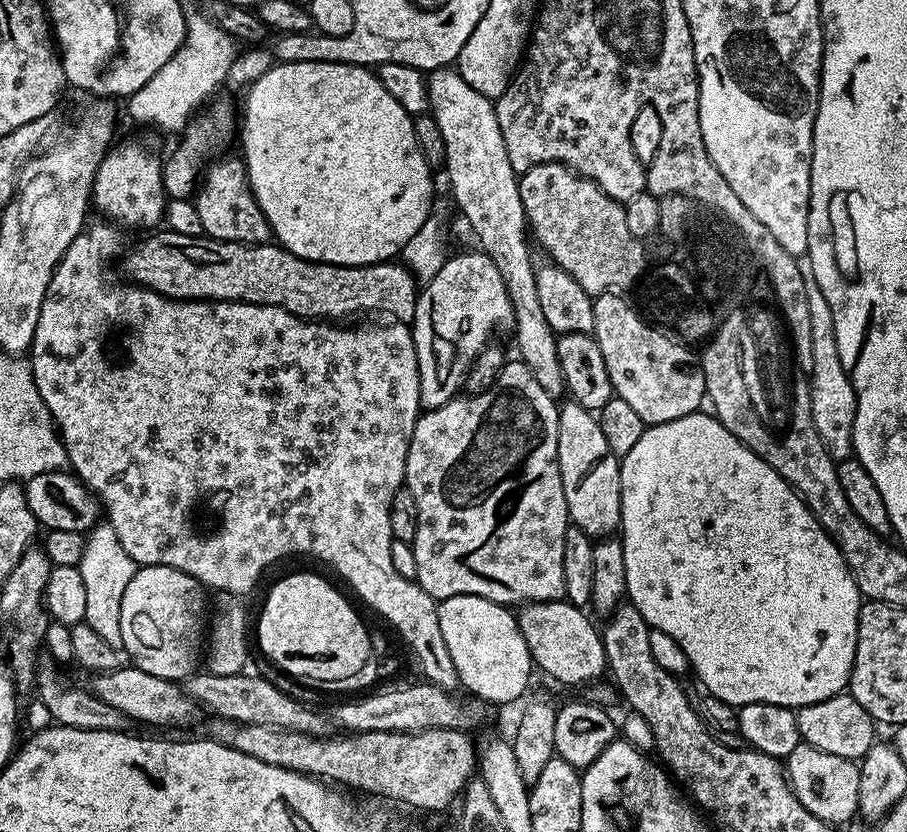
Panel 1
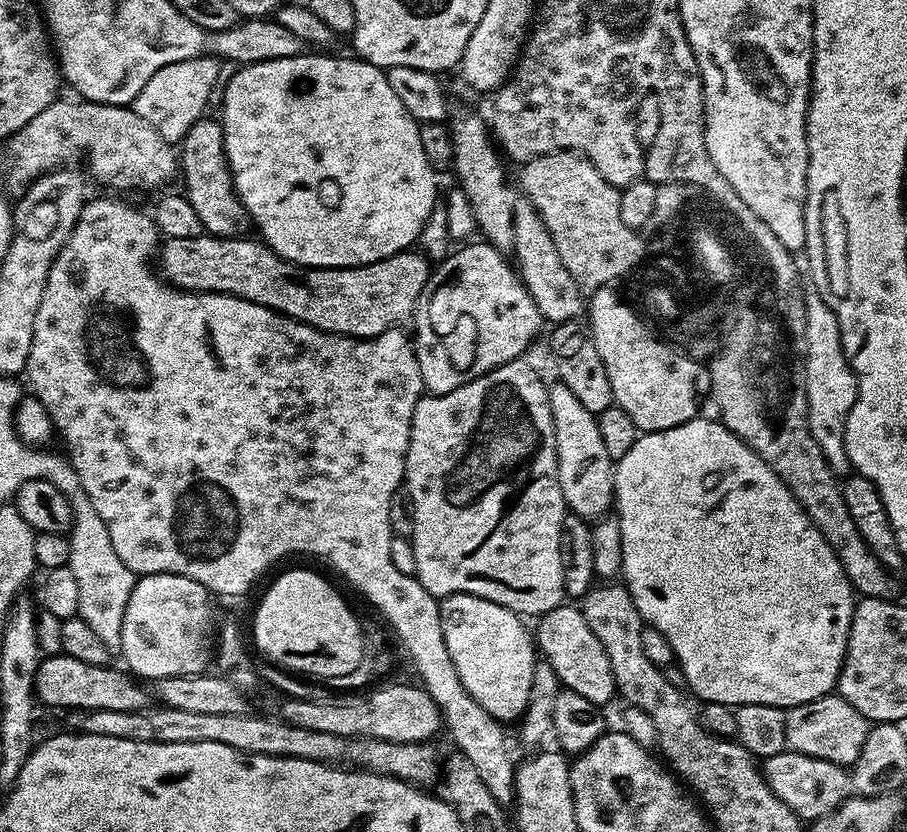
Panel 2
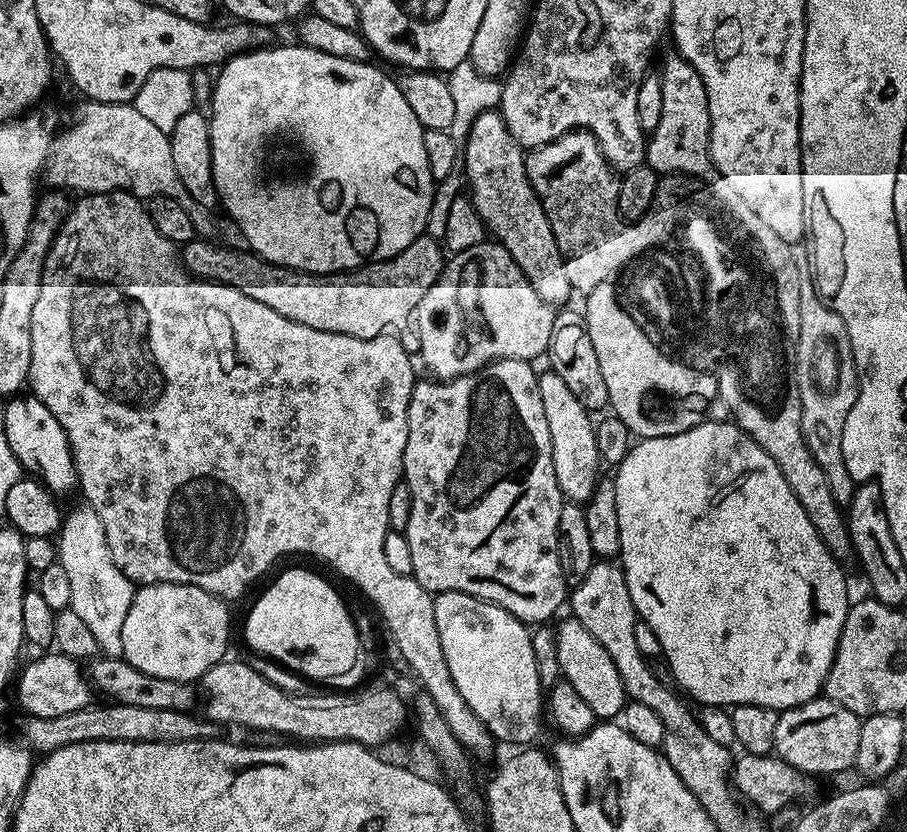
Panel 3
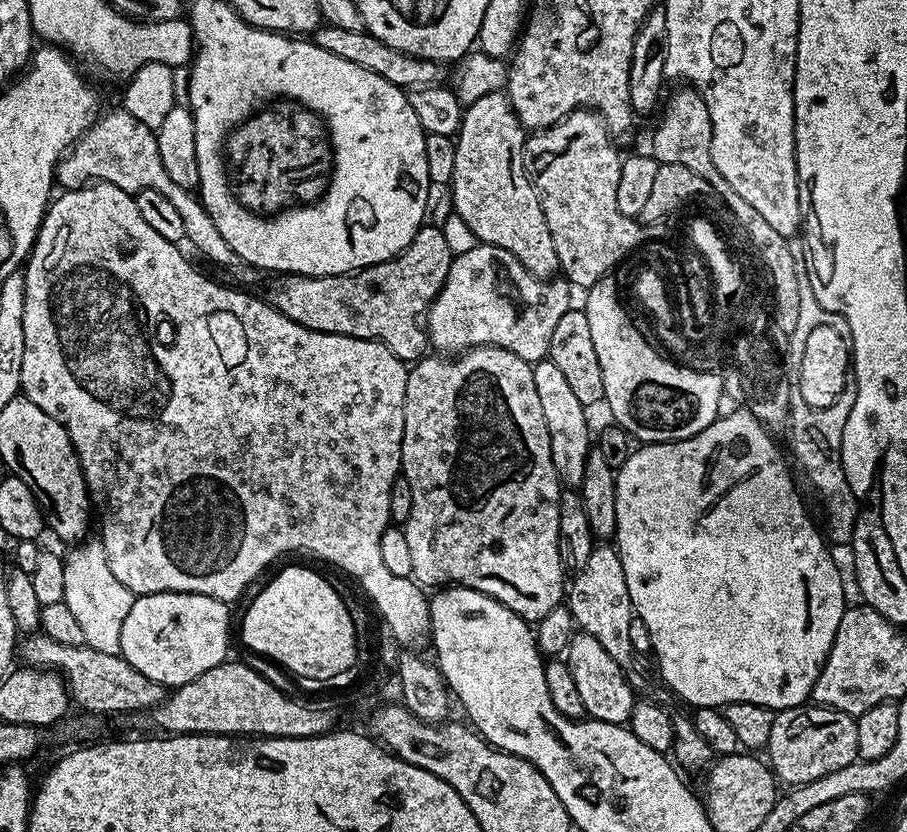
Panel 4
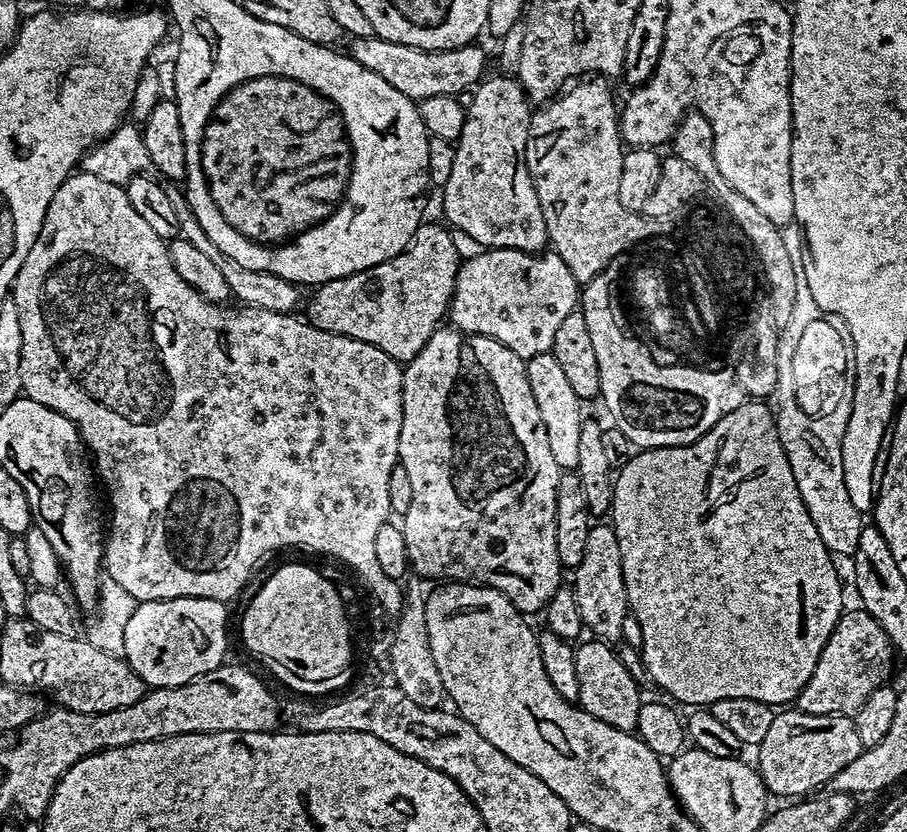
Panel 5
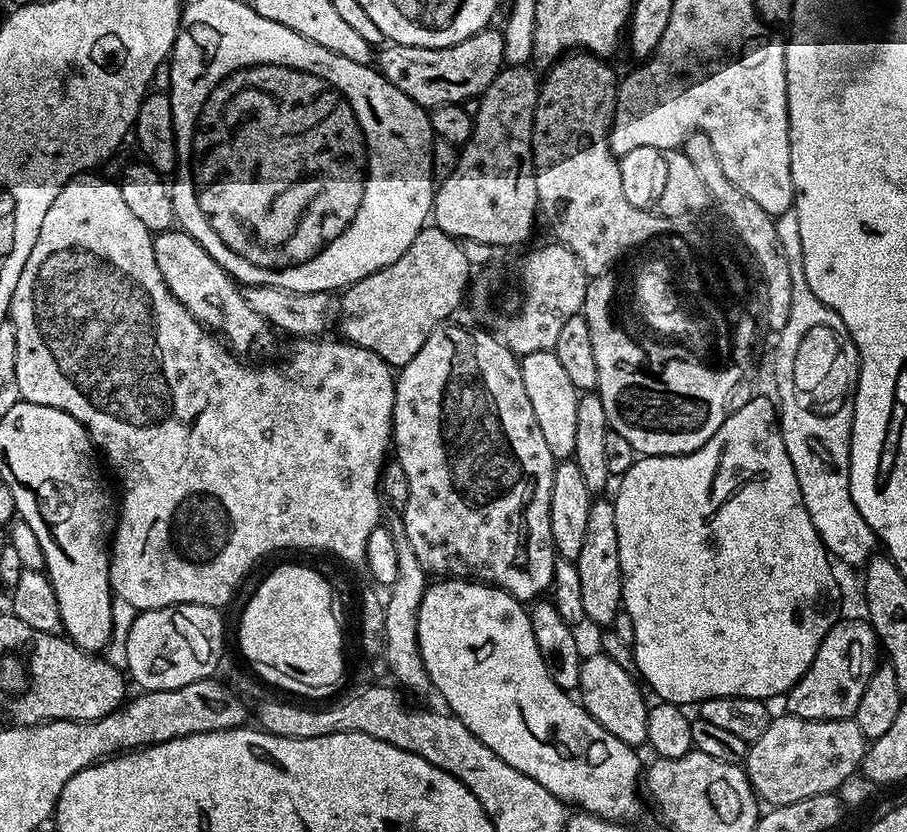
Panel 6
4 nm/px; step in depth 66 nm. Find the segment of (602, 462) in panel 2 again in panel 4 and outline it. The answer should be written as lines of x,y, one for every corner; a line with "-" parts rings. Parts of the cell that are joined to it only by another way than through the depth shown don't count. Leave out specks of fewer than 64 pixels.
550,358
535,361
532,373
534,374
534,384
538,390
538,398
542,401
542,412
550,434
556,472
565,485
583,485
590,451
590,445
588,445
589,413
582,406
582,402
578,402
576,395
570,391
570,385
566,382
562,370
558,370
558,366
554,366
554,362

